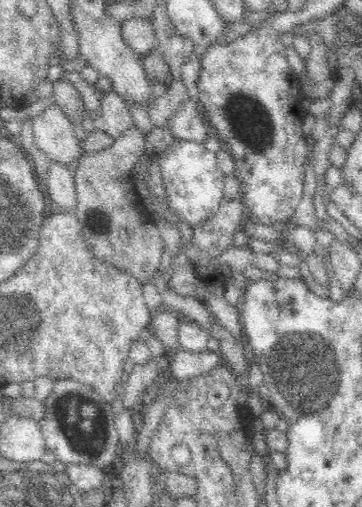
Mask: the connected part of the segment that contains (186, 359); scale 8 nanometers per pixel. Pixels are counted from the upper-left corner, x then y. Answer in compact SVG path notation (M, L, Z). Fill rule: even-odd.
M179 348L173 354L170 361L171 378L179 381L189 381L203 375L213 370L222 361L220 352L208 349L201 353L191 353Z

